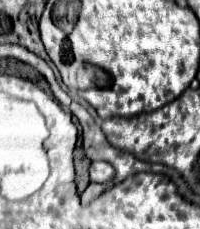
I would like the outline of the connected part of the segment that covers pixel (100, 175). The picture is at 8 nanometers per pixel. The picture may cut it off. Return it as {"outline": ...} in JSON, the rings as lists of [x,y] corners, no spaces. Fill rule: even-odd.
{"outline":[[[93,161],[91,167],[89,167],[89,173],[91,173],[91,181],[93,183],[103,183],[107,179],[111,179],[115,175],[113,167],[105,161]]]}

